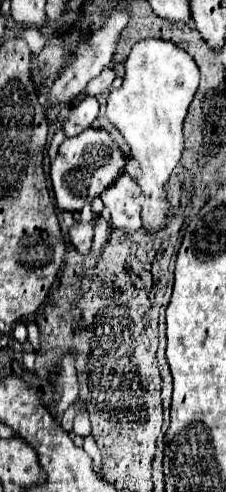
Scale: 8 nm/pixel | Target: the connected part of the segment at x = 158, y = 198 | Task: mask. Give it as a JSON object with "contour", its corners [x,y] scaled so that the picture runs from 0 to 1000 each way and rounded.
{"contour":[[[650,75],[588,91],[553,124],[544,173],[491,185],[473,201],[473,242],[553,278],[580,303],[580,323],[597,323],[624,343],[624,356],[606,360],[606,372],[642,400],[624,421],[624,445],[668,474],[704,470],[739,453],[721,376],[739,372],[757,348],[801,323],[801,258],[872,177],[881,136],[863,132],[863,120],[819,100],[792,100],[792,91],[774,91],[765,83]]]}

